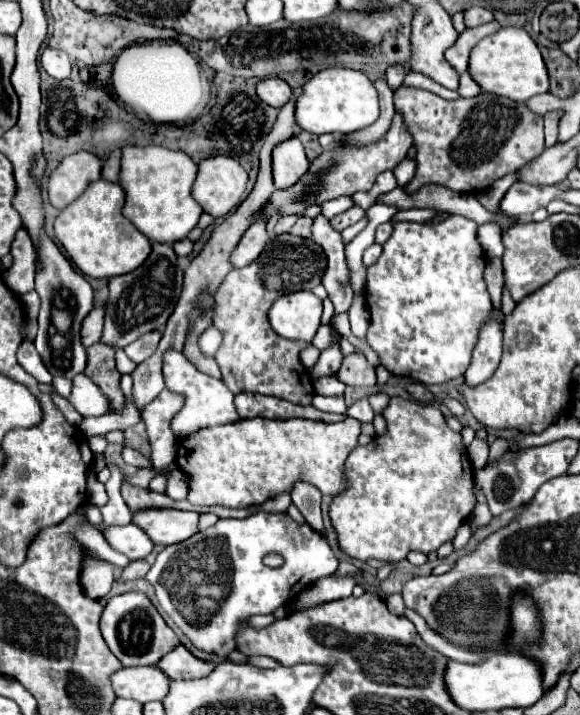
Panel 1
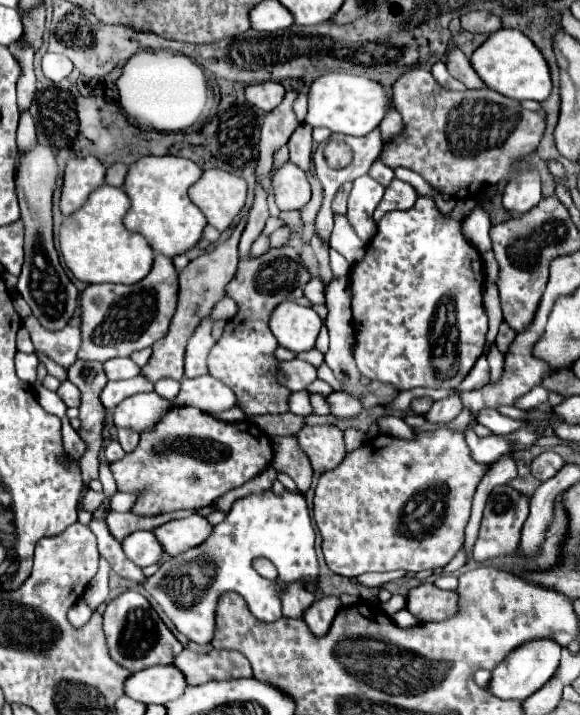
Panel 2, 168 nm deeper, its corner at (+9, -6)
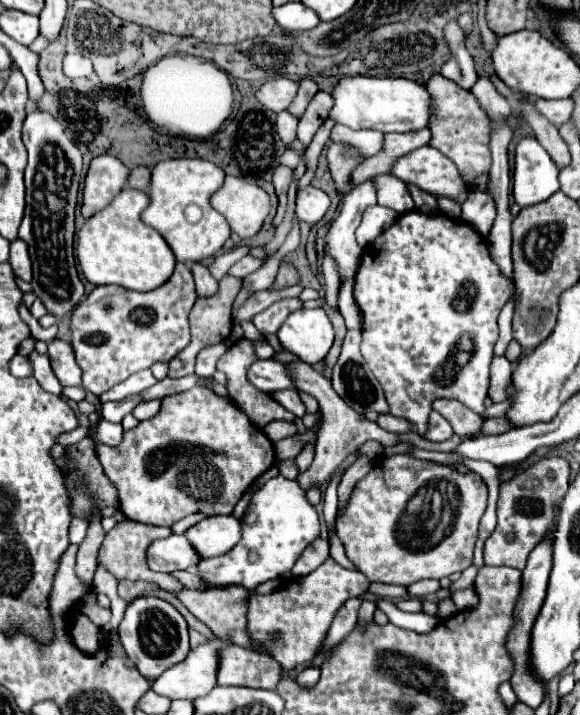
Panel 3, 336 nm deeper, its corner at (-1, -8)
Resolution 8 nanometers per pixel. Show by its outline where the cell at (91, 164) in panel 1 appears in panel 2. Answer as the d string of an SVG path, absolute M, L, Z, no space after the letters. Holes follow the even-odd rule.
M96 156L72 158L64 170L64 188L62 188L62 214L70 216L80 210L88 196L104 184L106 168Z

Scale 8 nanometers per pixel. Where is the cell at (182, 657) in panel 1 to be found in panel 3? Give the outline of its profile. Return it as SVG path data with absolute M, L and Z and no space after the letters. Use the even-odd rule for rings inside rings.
M232 644L220 650L220 672L216 676L218 686L248 686L274 690L278 680L280 664L274 658Z

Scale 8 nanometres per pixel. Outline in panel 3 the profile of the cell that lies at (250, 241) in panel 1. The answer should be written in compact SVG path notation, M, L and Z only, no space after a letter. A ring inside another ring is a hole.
M278 166L274 176L272 176L272 184L274 184L274 190L276 190L276 196L278 196L278 212L274 216L274 226L278 226L284 218L284 212L286 212L286 190L288 190L288 182L290 182L290 176L292 176L292 168L288 166Z

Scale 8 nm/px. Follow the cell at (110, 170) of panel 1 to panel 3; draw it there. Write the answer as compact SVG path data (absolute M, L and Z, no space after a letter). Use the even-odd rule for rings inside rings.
M138 166L138 168L132 168L130 170L130 176L128 176L128 186L130 188L136 188L136 190L148 190L148 184L150 184L150 170L144 168L144 166Z

